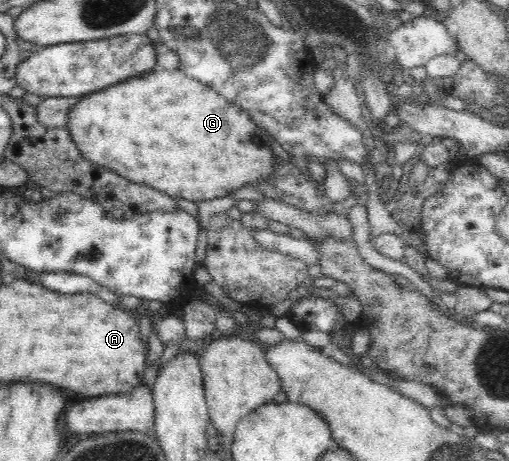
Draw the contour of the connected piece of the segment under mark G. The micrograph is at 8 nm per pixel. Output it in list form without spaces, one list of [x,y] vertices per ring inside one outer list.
[[[156,67],[142,76],[132,76],[118,84],[80,96],[68,108],[66,128],[72,144],[82,158],[114,171],[126,180],[145,184],[173,199],[185,198],[194,203],[227,196],[228,190],[268,180],[272,174],[274,153],[258,134],[258,125],[248,113],[228,103],[222,95],[208,89],[180,69]]]

